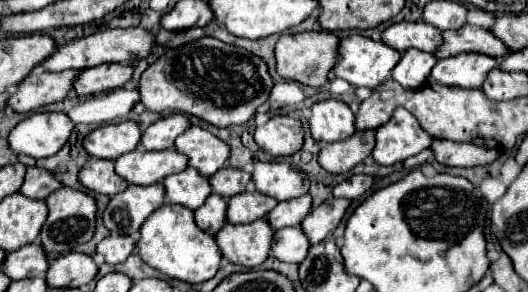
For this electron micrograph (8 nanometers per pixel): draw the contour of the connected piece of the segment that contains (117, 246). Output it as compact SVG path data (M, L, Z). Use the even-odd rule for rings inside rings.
M109 236L97 244L97 252L105 256L107 264L121 264L135 250L135 240L129 236Z

